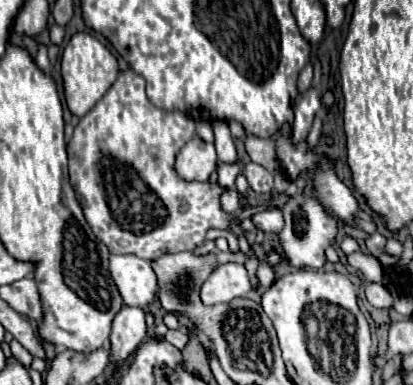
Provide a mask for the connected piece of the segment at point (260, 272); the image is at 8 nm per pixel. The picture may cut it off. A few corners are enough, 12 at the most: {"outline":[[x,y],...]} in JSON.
{"outline":[[260,264],[257,277],[261,285],[271,286],[275,281],[272,268]]}

